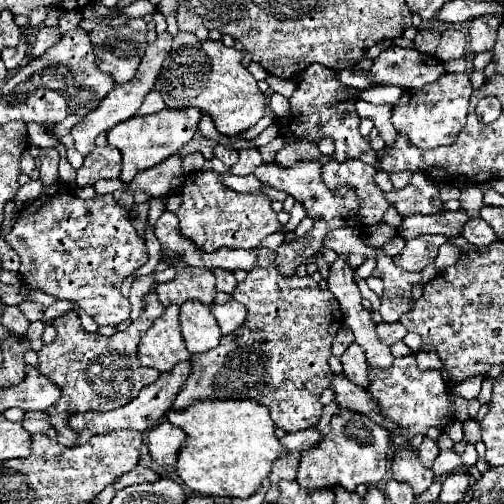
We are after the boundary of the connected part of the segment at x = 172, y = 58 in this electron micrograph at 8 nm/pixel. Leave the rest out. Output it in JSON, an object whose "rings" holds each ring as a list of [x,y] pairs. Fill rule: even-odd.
{"rings":[[[178,31],[178,35],[172,39],[170,55],[164,59],[162,73],[158,73],[154,89],[162,95],[166,107],[198,107],[212,117],[222,135],[234,137],[256,125],[264,117],[266,105],[264,93],[258,89],[252,73],[242,67],[242,59],[244,55],[240,51],[226,47],[222,41],[200,41],[194,33]]]}

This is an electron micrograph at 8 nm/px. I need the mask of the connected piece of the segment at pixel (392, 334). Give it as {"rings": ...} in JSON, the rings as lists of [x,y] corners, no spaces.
{"rings":[[[400,321],[398,323],[380,323],[378,325],[378,337],[386,345],[394,345],[394,343],[402,341],[406,333],[408,331],[406,331],[406,327],[402,327]]]}

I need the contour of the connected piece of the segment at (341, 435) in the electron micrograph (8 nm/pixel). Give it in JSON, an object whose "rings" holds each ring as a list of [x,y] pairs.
{"rings":[[[338,409],[338,415],[334,415],[330,423],[330,433],[324,435],[310,451],[302,451],[300,467],[298,467],[298,477],[296,481],[304,489],[332,489],[336,485],[346,487],[348,491],[354,491],[358,485],[374,487],[386,477],[386,453],[390,447],[390,433],[384,427],[378,427],[372,419],[366,419],[366,415],[358,415],[358,411],[342,411]]]}

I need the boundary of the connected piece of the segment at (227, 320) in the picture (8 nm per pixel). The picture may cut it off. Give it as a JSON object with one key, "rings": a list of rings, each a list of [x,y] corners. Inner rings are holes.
{"rings":[[[230,299],[224,305],[212,305],[212,313],[218,321],[218,327],[222,331],[222,335],[228,335],[232,331],[236,331],[244,319],[246,319],[246,307],[242,303],[238,303],[236,299]]]}

